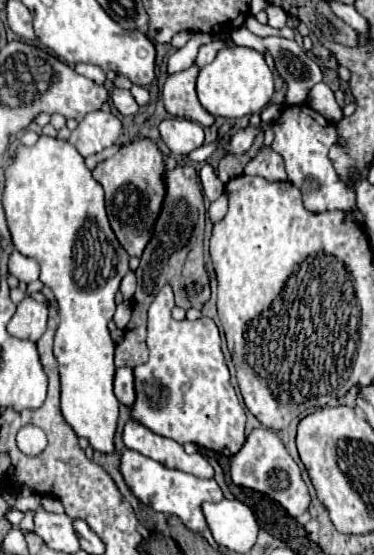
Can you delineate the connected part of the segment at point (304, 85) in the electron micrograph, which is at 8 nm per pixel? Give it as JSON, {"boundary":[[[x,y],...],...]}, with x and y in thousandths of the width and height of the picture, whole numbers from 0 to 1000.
{"boundary":[[[655,47],[618,54],[618,68],[623,68],[623,76],[634,83],[660,83],[660,86],[676,86],[676,90],[687,90],[698,97],[725,97],[730,101],[746,133],[757,137],[762,151],[773,155],[767,159],[767,173],[762,173],[762,187],[810,187],[816,177],[821,177],[821,166],[837,159],[837,151],[848,151],[864,141],[864,130],[858,130],[853,115],[837,105],[826,105],[821,94],[783,72],[767,72],[767,68],[751,68],[751,65],[693,68],[693,65],[671,61]]]}

